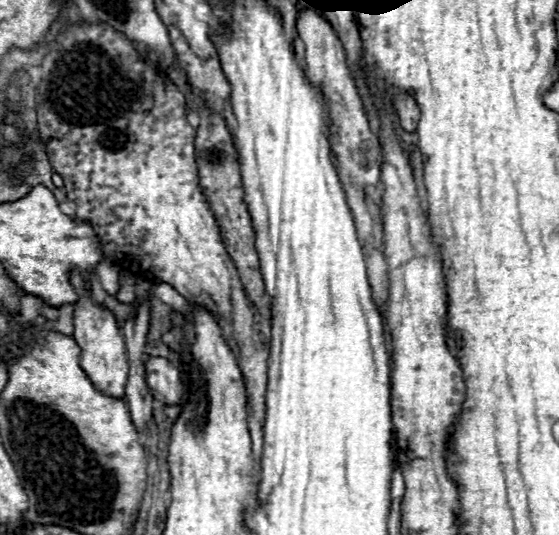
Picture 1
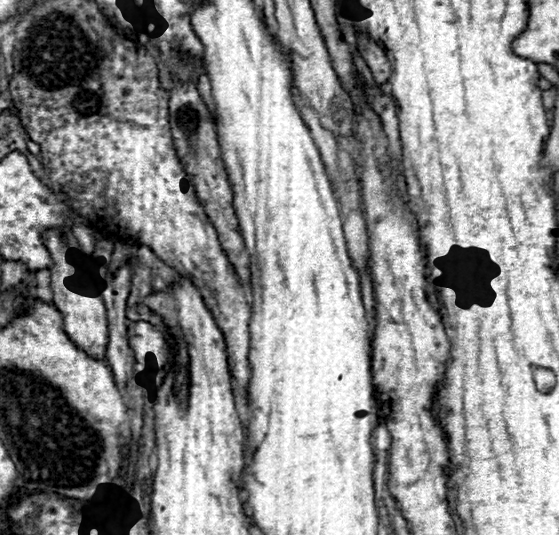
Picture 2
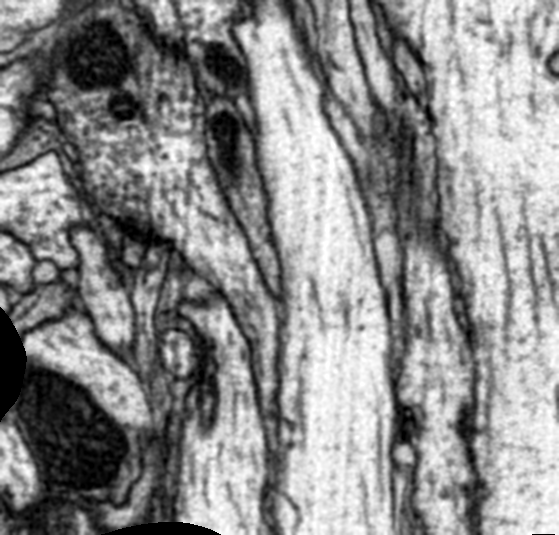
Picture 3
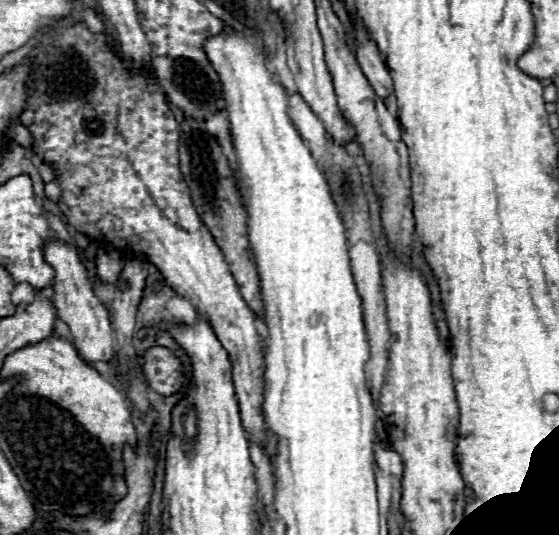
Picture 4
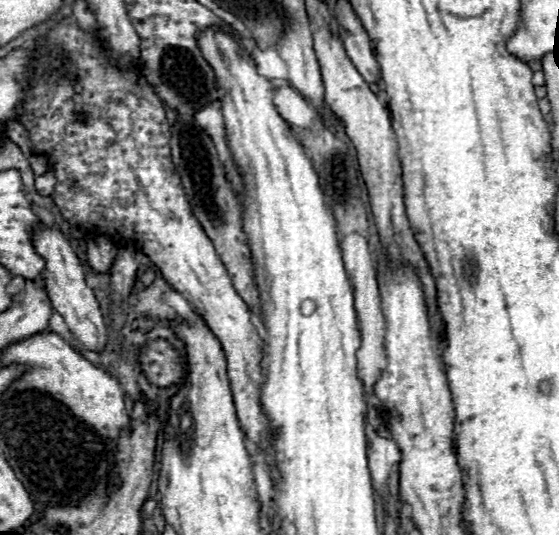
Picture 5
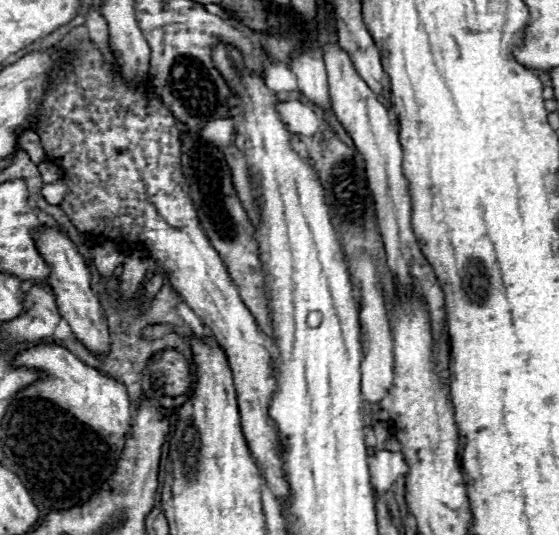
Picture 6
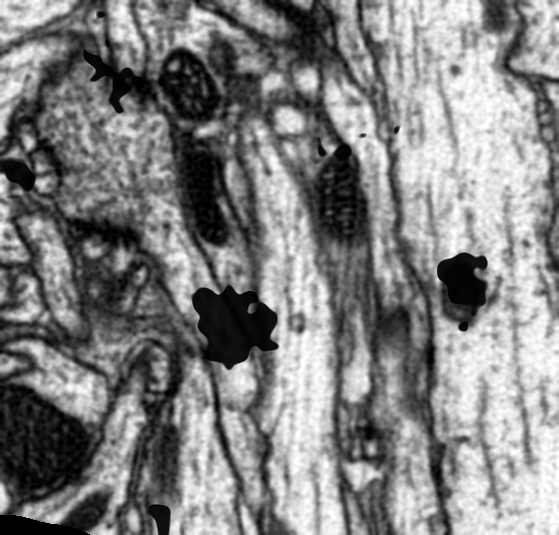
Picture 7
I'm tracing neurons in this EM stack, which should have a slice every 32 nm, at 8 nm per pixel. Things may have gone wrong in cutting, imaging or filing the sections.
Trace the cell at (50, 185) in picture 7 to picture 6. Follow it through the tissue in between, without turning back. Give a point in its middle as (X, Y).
(55, 193)

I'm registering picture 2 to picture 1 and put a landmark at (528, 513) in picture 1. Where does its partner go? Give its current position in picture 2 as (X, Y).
(514, 463)

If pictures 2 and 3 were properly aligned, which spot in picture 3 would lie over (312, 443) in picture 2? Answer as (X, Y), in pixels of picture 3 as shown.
(335, 455)

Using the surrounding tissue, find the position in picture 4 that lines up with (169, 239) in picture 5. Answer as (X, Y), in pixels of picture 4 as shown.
(177, 248)

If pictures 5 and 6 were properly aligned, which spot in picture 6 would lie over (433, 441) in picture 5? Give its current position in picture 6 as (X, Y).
(438, 454)

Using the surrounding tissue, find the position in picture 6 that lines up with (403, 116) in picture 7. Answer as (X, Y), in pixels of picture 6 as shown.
(410, 109)

